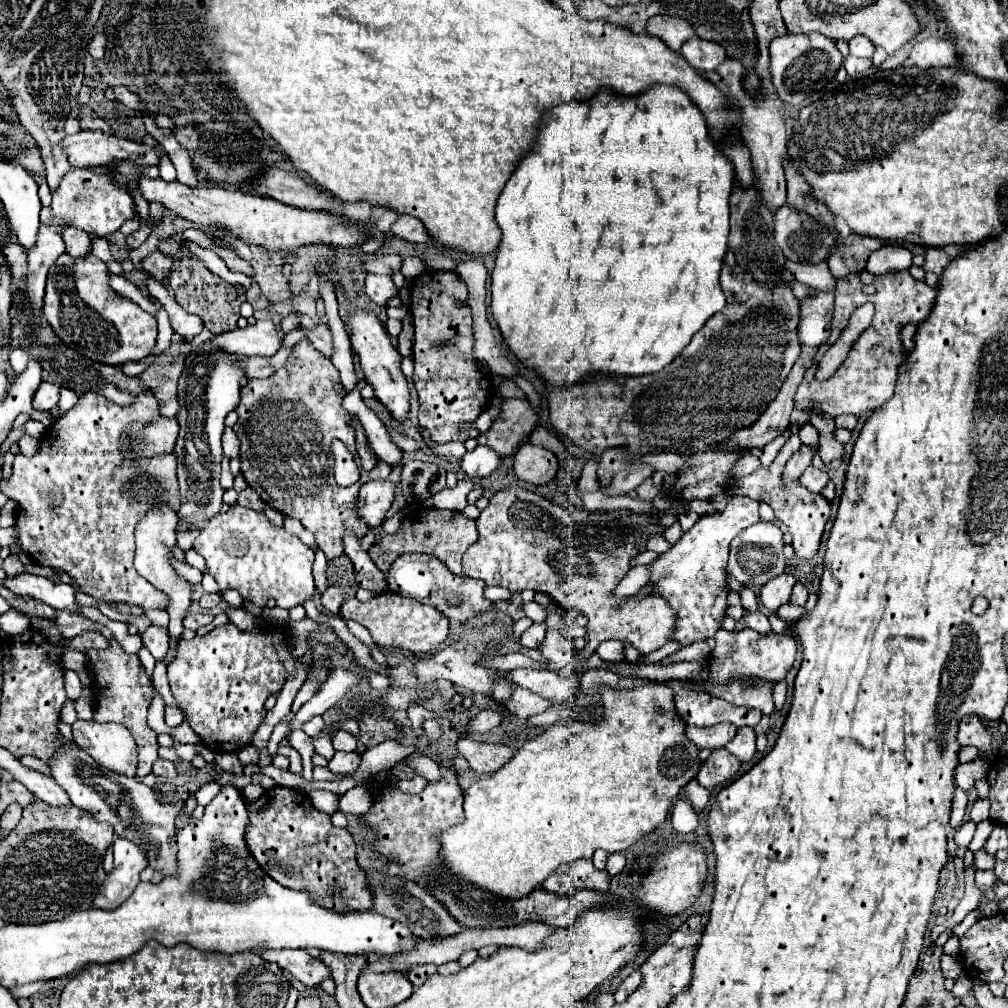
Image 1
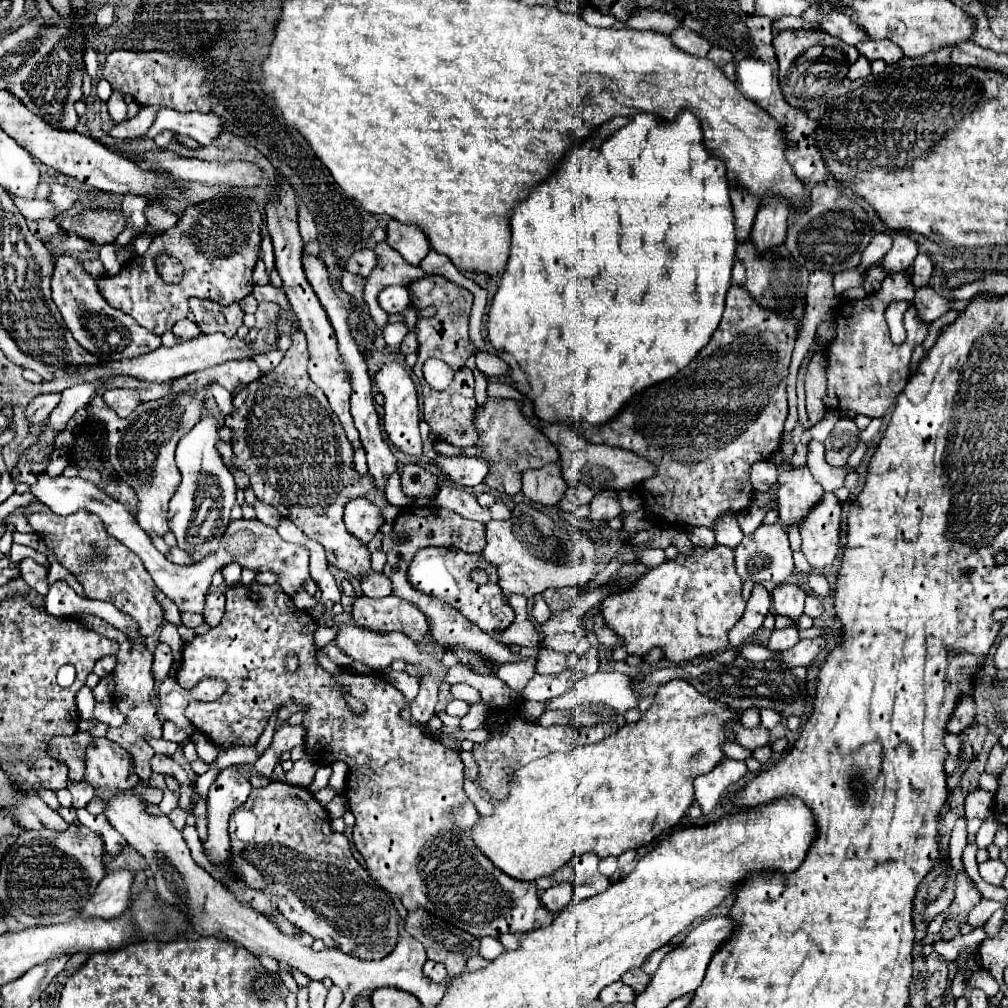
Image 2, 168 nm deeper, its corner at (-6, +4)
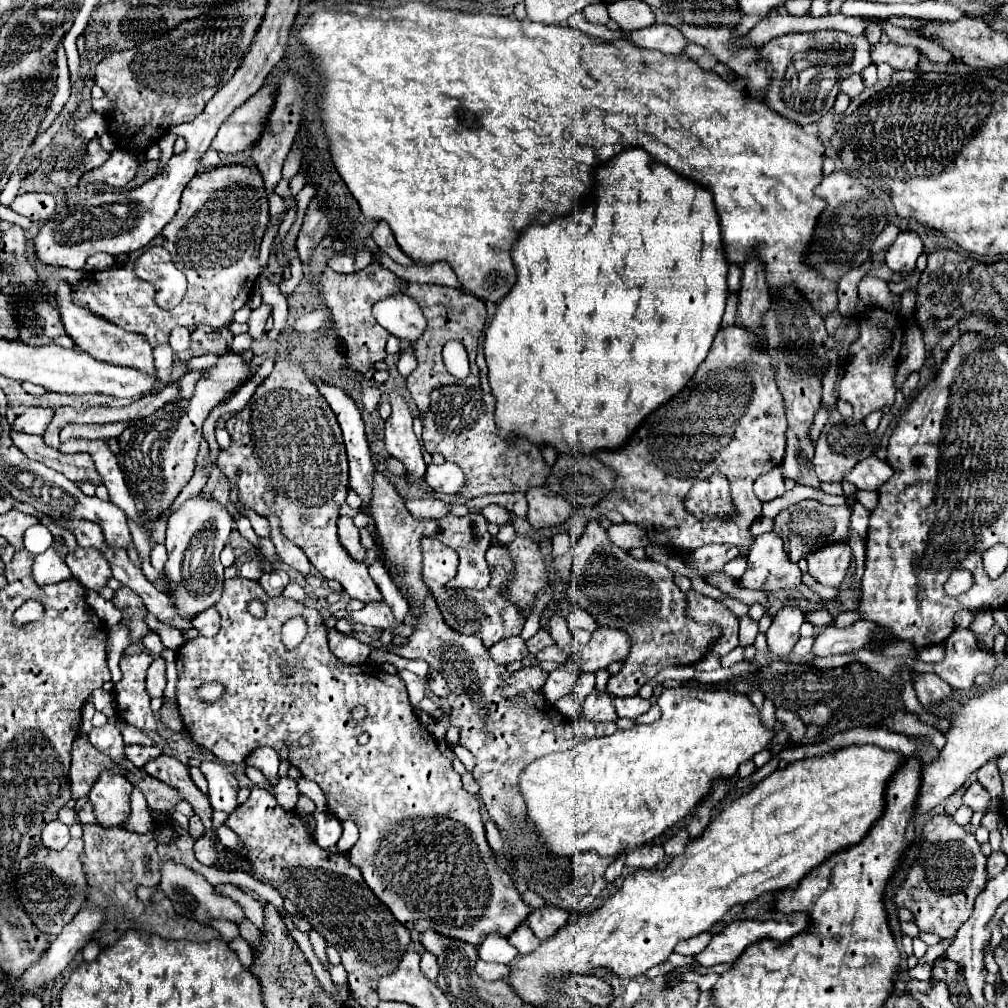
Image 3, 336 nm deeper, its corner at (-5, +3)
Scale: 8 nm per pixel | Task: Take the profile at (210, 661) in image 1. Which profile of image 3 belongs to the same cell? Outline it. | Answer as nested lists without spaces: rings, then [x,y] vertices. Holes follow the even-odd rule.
[[[244,577],[226,579],[216,609],[222,619],[220,631],[214,637],[200,635],[192,639],[176,653],[176,701],[186,725],[184,729],[190,733],[192,741],[210,749],[218,759],[230,763],[244,761],[256,747],[272,745],[280,753],[280,759],[288,759],[300,769],[302,777],[316,781],[326,795],[328,813],[340,821],[352,819],[358,825],[360,839],[352,847],[350,861],[362,871],[366,885],[372,887],[376,897],[388,905],[406,929],[416,929],[418,933],[434,929],[436,933],[462,939],[472,945],[480,945],[490,933],[510,937],[516,927],[528,919],[532,907],[522,899],[512,877],[496,863],[496,857],[486,841],[476,795],[462,787],[452,761],[440,753],[434,735],[430,735],[420,725],[416,713],[412,713],[404,681],[374,663],[340,663],[328,649],[328,629],[320,613],[284,595],[270,597],[258,581]],[[252,597],[260,597],[264,601],[264,619],[256,619],[248,613],[246,605]],[[294,615],[306,619],[308,633],[294,651],[288,651],[280,641],[280,629]],[[282,661],[290,663],[290,677],[282,675]],[[206,681],[220,681],[226,687],[224,695],[216,703],[204,703],[196,695],[196,689]],[[356,705],[364,705],[368,709],[362,723],[354,723],[350,719],[350,711]],[[302,735],[312,739],[306,747],[300,745]]]

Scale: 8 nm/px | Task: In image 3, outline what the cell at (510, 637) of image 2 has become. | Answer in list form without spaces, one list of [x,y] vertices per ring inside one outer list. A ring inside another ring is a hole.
[[[516,635],[516,637],[508,637],[508,639],[502,639],[496,645],[492,645],[490,655],[496,663],[508,665],[512,661],[524,659],[528,655],[528,647],[526,647],[526,641],[520,635]]]

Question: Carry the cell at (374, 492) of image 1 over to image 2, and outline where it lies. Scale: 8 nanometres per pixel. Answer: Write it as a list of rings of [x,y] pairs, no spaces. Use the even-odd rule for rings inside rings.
[[[357,498],[345,506],[345,526],[363,544],[369,544],[369,540],[375,536],[381,524],[383,524],[383,518],[379,514],[379,508],[369,500]]]

